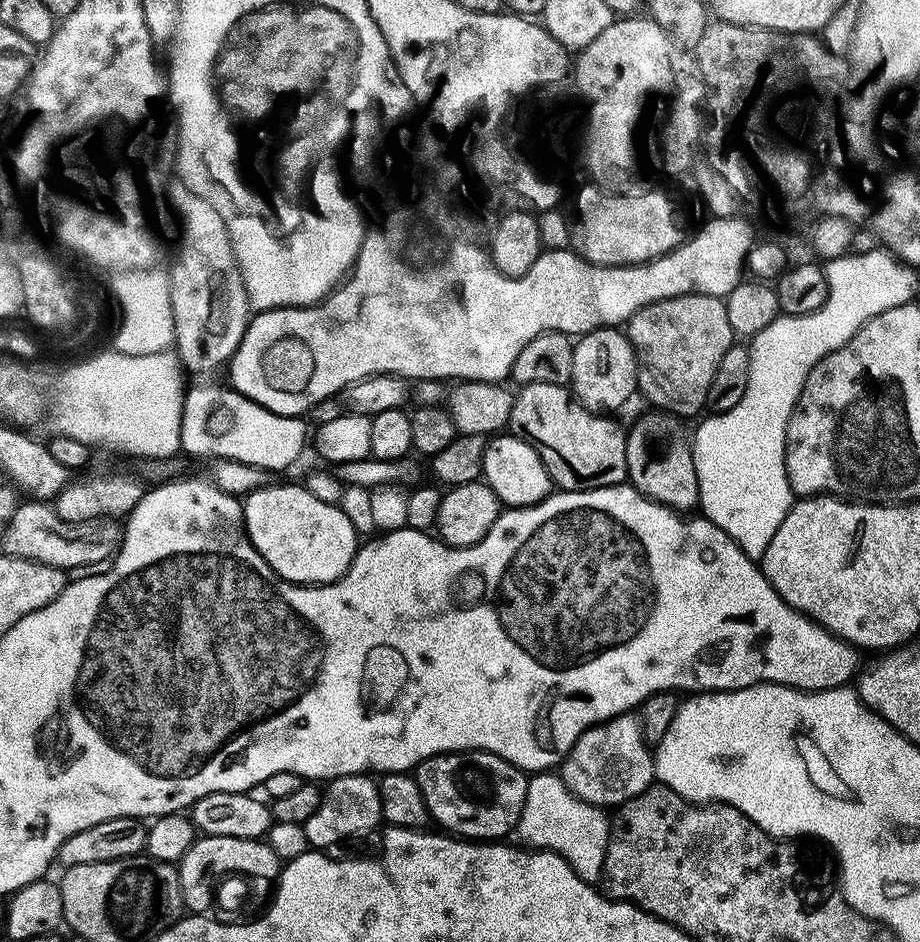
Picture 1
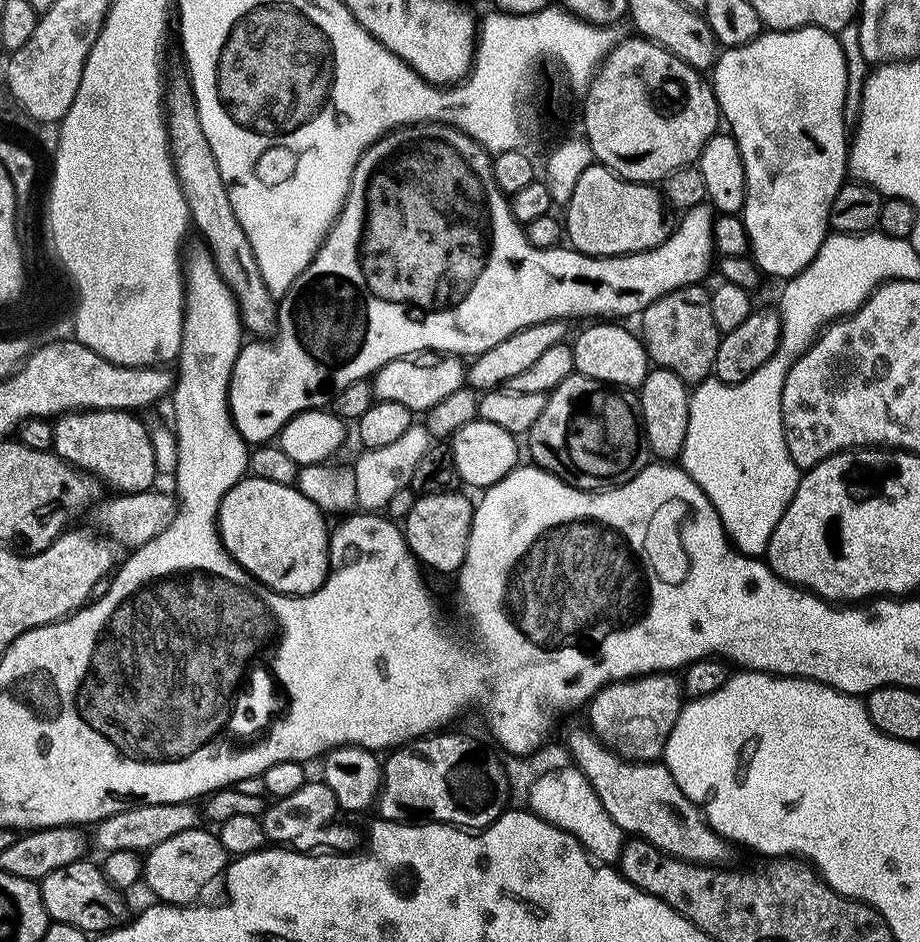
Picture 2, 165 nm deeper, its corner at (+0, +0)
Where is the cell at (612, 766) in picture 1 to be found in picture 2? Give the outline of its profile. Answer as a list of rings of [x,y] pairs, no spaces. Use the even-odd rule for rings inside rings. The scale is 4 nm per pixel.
[[[652,672],[649,676],[633,676],[631,680],[615,680],[592,697],[586,708],[586,724],[592,735],[625,760],[656,762],[664,755],[670,730],[674,730],[685,703],[679,675]]]

